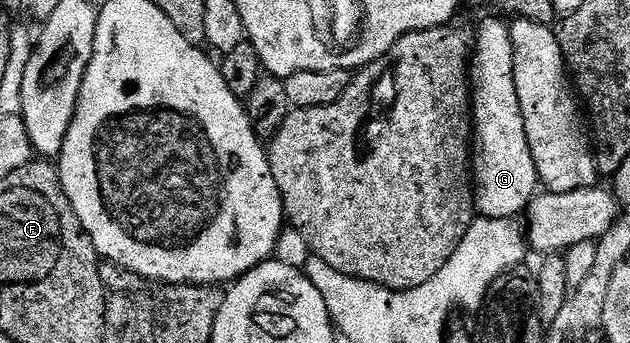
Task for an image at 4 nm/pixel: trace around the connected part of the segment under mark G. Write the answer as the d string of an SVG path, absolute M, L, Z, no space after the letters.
M483 23L469 59L473 112L473 190L480 216L515 217L537 194L533 153L527 151L525 121L519 117L517 85L513 78L511 33L499 23Z

